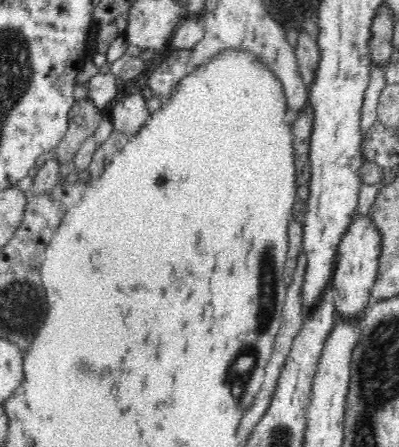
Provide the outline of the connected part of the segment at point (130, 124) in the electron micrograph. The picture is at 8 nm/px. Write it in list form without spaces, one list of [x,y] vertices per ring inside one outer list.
[[[141,93],[130,94],[116,100],[106,114],[111,118],[113,128],[128,136],[133,135],[150,117],[146,99]]]

